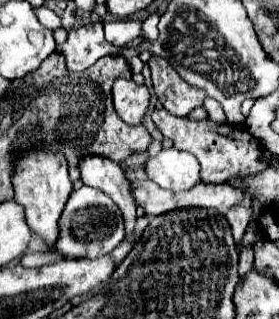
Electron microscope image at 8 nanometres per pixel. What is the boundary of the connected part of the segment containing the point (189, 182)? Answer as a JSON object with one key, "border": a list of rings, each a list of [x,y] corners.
{"border":[[[177,148],[161,150],[155,158],[149,158],[145,170],[149,180],[171,192],[191,190],[201,182],[201,168],[197,158]]]}

